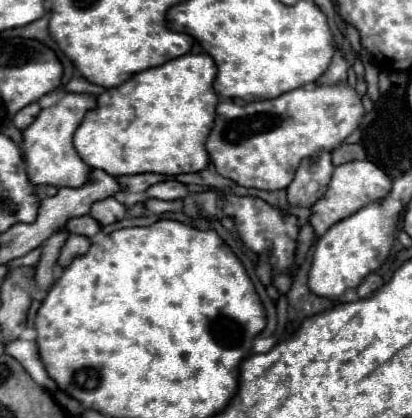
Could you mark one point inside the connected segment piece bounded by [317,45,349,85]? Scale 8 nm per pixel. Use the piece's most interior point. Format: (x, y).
(337, 73)

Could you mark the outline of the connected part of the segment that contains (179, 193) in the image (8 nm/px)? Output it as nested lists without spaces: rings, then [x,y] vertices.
[[[163,181],[163,183],[157,183],[157,185],[149,187],[145,191],[145,195],[155,197],[155,199],[163,199],[163,201],[173,201],[173,199],[187,197],[189,189],[181,181]]]

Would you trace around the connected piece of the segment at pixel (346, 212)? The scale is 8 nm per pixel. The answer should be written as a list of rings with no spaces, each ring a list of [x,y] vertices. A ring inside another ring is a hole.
[[[349,161],[335,167],[325,195],[311,209],[311,223],[315,229],[315,237],[321,237],[331,225],[357,213],[365,205],[381,201],[381,197],[389,195],[389,189],[391,189],[391,177],[371,161]]]

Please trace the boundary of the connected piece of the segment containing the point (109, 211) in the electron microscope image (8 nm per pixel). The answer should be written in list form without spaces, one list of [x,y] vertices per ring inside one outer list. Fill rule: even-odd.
[[[107,197],[101,201],[95,201],[89,211],[91,217],[95,217],[101,225],[109,225],[115,221],[121,221],[127,215],[127,207],[121,205],[115,197]]]

